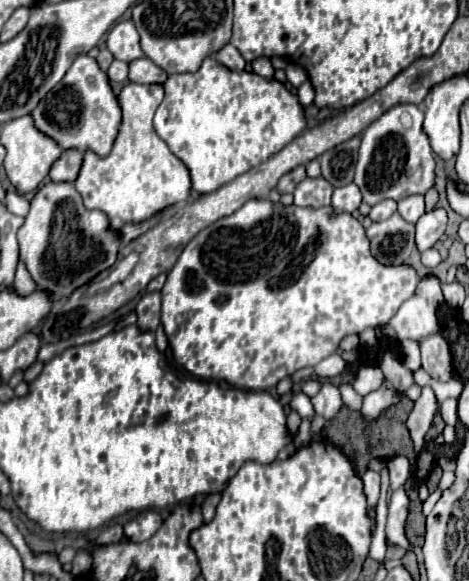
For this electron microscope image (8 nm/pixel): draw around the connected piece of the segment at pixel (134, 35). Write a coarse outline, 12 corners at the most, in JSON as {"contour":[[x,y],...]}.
{"contour":[[131,20],[113,26],[107,48],[117,60],[143,58]]}

